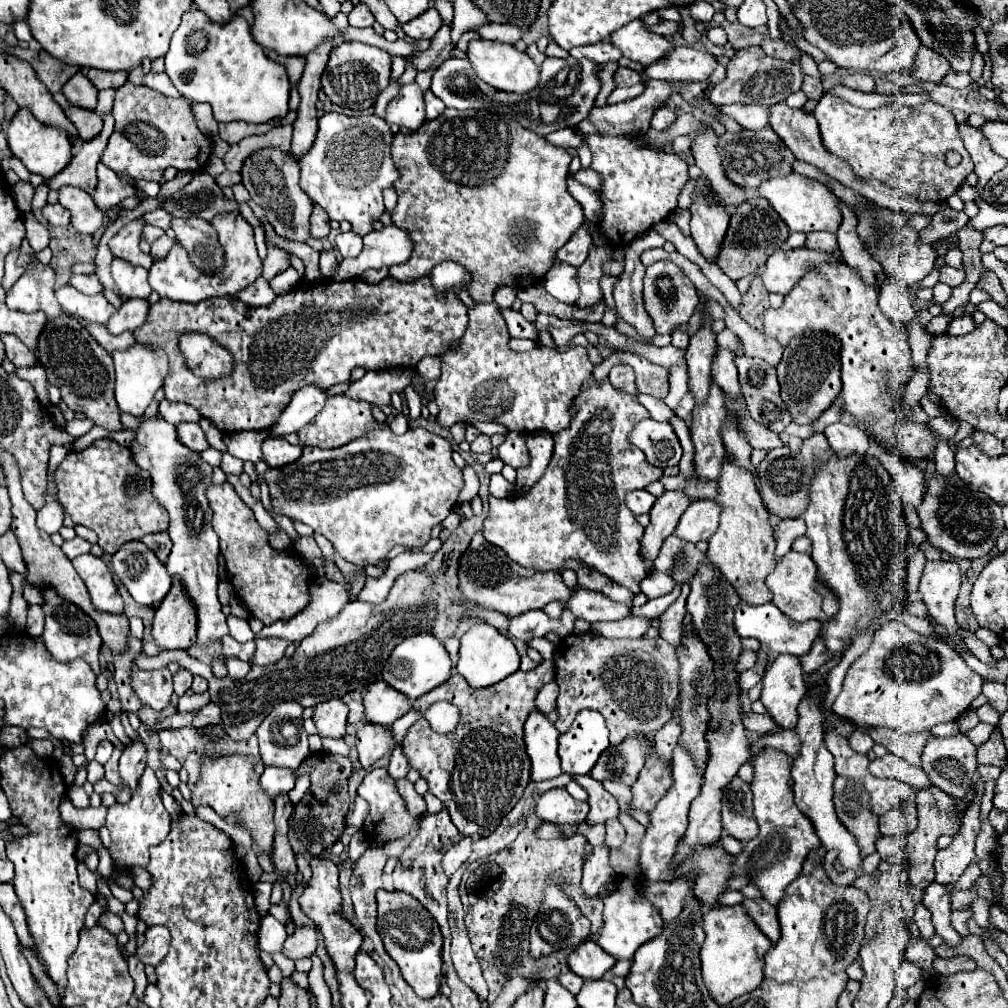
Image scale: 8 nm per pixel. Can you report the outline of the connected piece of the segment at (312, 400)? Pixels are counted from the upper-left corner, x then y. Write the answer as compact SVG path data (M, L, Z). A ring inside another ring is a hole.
M303 387L299 389L287 409L281 413L277 423L269 429L271 437L283 437L287 433L297 433L303 425L311 423L311 419L323 409L323 403L329 399L327 391L321 387Z

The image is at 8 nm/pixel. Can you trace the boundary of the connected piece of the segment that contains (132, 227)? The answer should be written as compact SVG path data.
M133 219L131 223L127 223L111 241L109 241L109 249L113 253L113 257L125 259L133 265L141 265L145 269L149 269L153 265L153 257L145 255L139 249L139 237L143 231L143 221L141 219Z

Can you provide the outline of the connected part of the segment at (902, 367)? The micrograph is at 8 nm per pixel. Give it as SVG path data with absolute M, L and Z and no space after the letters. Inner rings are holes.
M819 263L809 271L799 285L785 297L779 309L765 311L763 331L773 335L783 347L791 337L803 333L805 329L823 329L835 335L843 343L841 351L841 379L845 409L859 417L867 417L873 423L865 429L875 435L875 439L889 447L899 457L917 463L923 455L933 455L935 451L935 433L927 425L915 425L905 419L901 399L891 395L885 387L885 371L897 371L903 381L911 379L911 349L903 331L887 319L879 305L879 289L867 287L855 269L847 263Z

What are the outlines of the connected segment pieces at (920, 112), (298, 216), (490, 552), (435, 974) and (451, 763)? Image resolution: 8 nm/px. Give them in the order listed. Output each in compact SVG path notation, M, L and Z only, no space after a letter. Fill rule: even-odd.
M825 93L813 109L813 115L819 123L825 147L833 155L845 159L859 177L877 179L889 186L903 186L907 193L913 194L919 201L941 203L953 195L973 171L971 157L959 139L957 121L953 113L939 103L927 101L917 107L889 103L867 111L837 95ZM949 149L955 149L963 155L961 163L955 167L945 163L945 153Z
M263 147L253 151L253 155L249 155L243 163L241 177L241 183L251 193L251 199L267 211L267 219L277 235L293 241L309 239L309 215L313 203L299 187L299 163L291 151L279 151L277 147Z
M483 533L473 535L471 547L461 557L459 585L467 599L473 599L479 607L505 613L507 617L517 617L519 613L541 609L549 601L567 601L573 591L563 583L561 573L527 571L527 567L511 563L511 559L507 559L507 555L499 551L499 547L487 543Z
M379 889L375 893L375 899L377 899L377 927L379 935L383 935L385 951L399 965L403 979L413 987L413 991L423 999L431 999L439 991L441 985L439 979L443 975L441 971L443 935L437 927L437 921L415 897L411 897L405 891Z
M543 661L527 673L519 669L507 679L483 689L473 689L459 673L453 673L449 681L413 701L415 711L425 711L441 699L461 709L461 723L455 733L439 735L425 719L419 719L409 729L401 747L411 767L429 783L429 791L443 801L451 821L465 837L491 835L521 799L531 773L531 761L523 743L523 723L535 709L539 689L553 679L553 661Z

